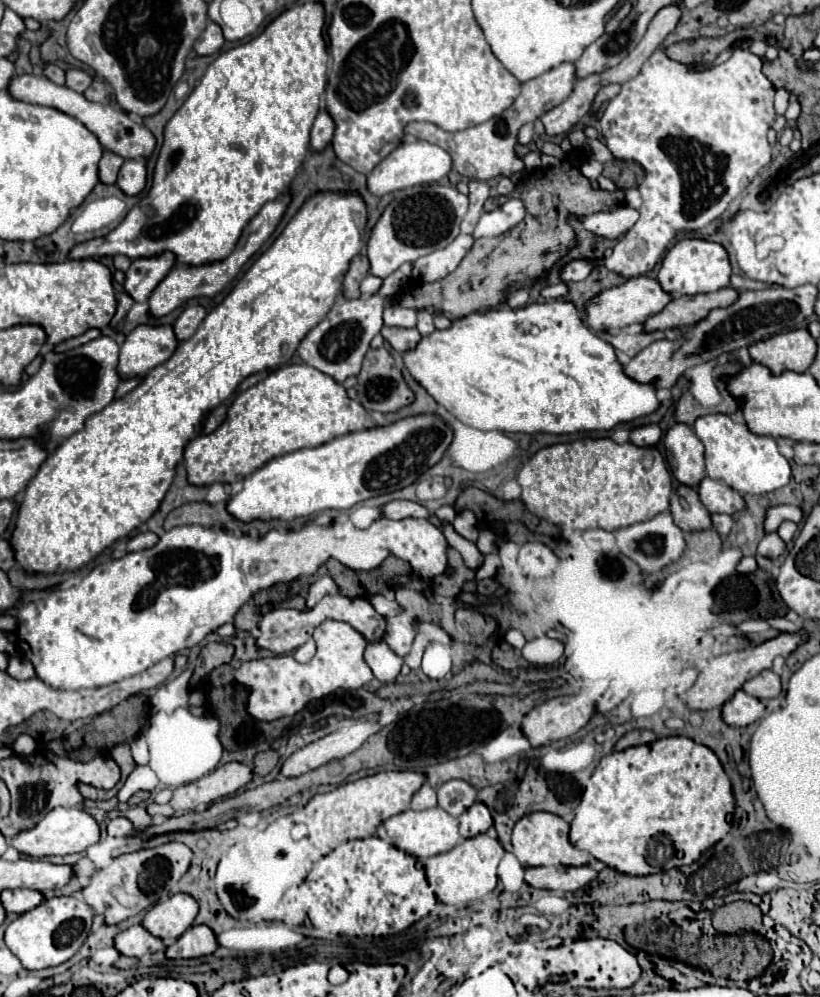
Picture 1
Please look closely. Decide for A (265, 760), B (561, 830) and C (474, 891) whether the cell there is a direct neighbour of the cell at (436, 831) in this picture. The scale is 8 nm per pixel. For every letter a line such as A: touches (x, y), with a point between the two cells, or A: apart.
A: apart
B: apart
C: touches (447, 850)

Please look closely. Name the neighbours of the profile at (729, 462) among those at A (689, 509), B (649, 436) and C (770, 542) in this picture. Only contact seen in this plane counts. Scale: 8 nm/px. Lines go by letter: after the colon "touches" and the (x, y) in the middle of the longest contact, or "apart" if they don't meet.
A: apart
B: apart
C: apart

